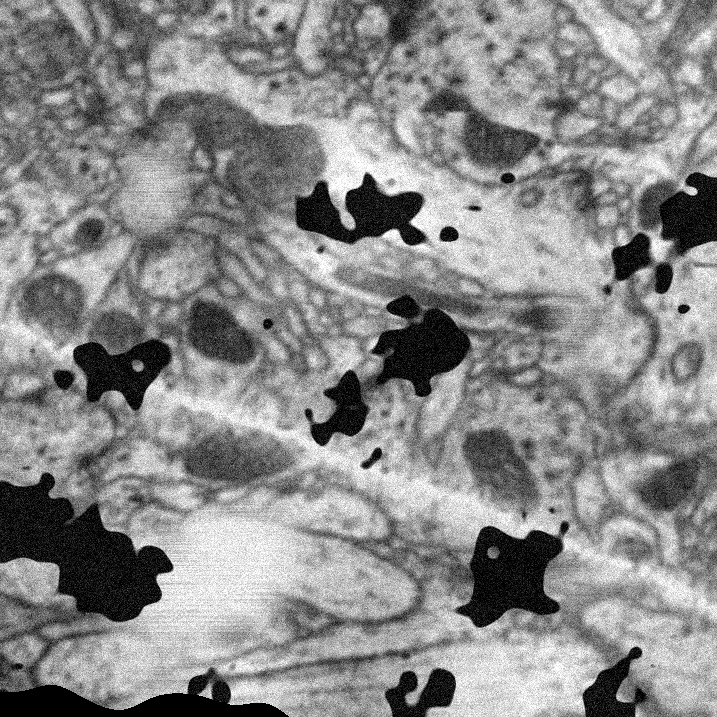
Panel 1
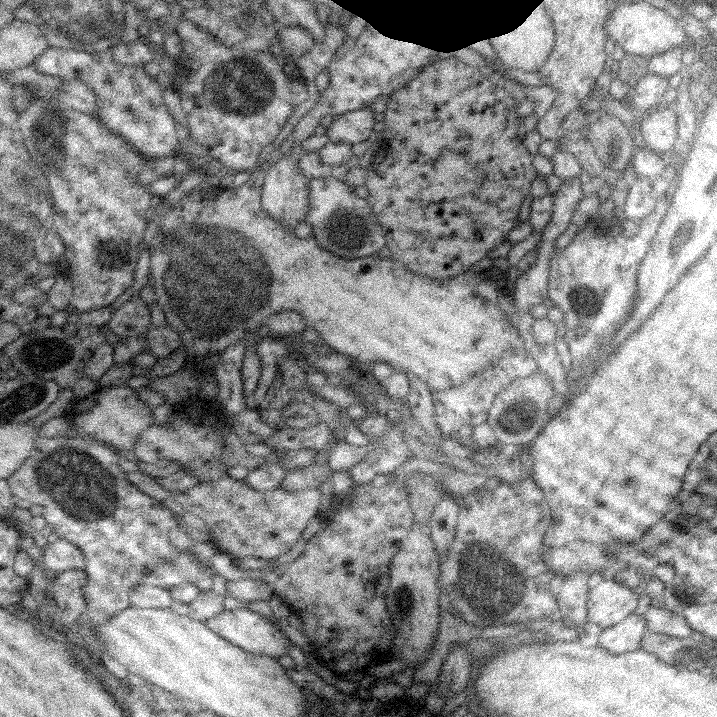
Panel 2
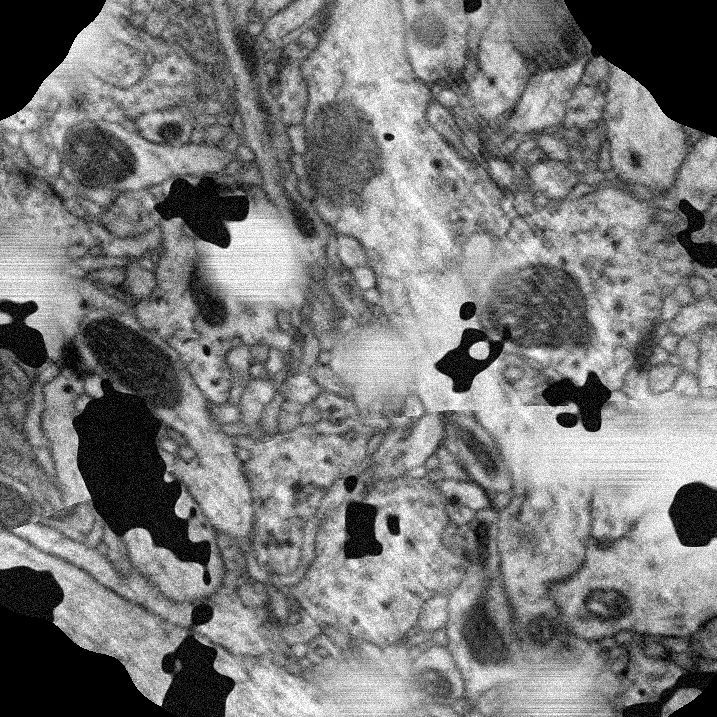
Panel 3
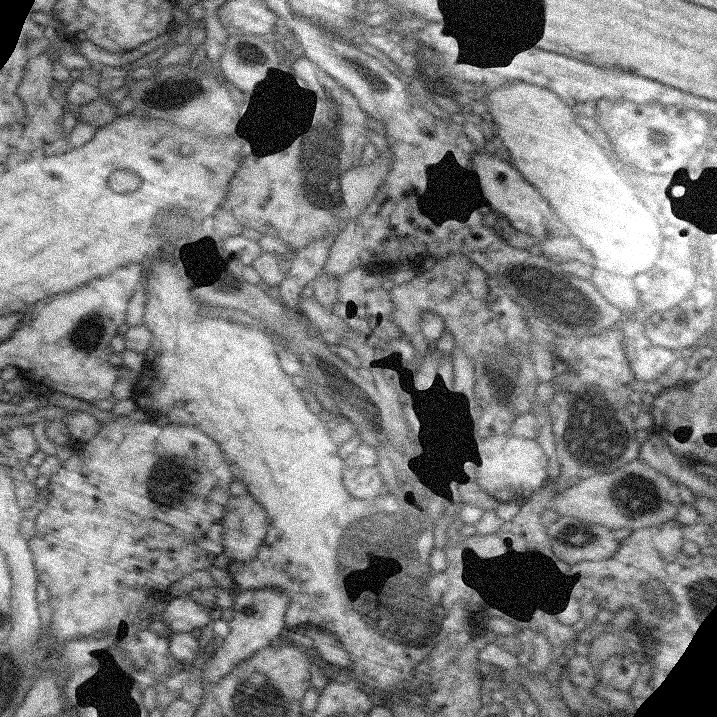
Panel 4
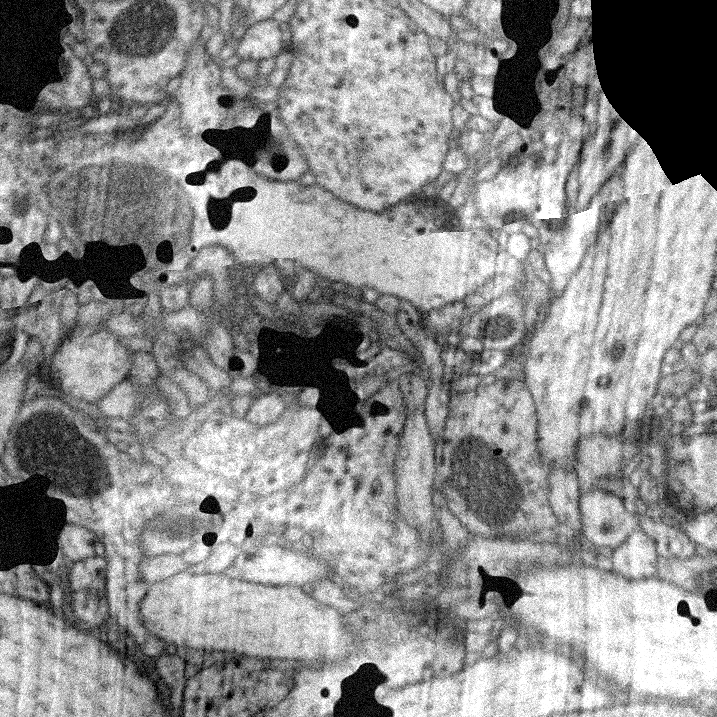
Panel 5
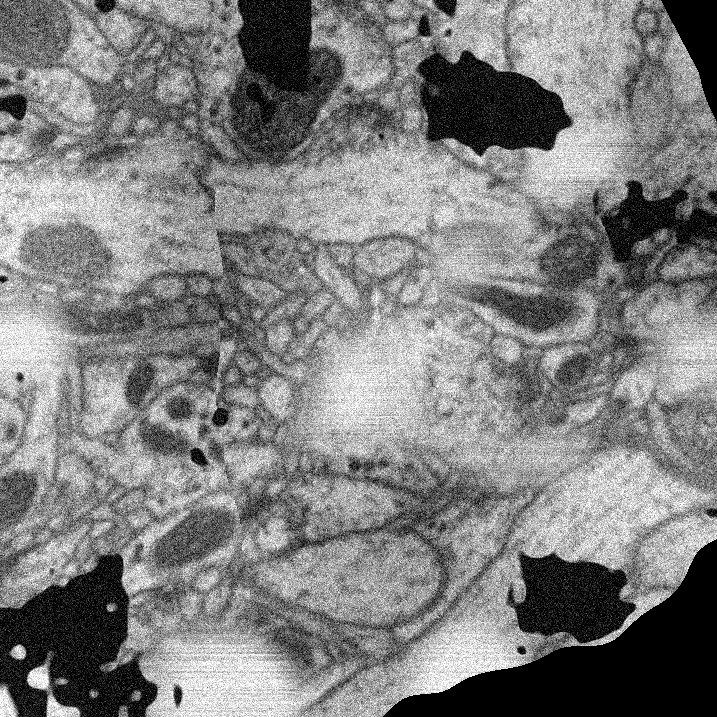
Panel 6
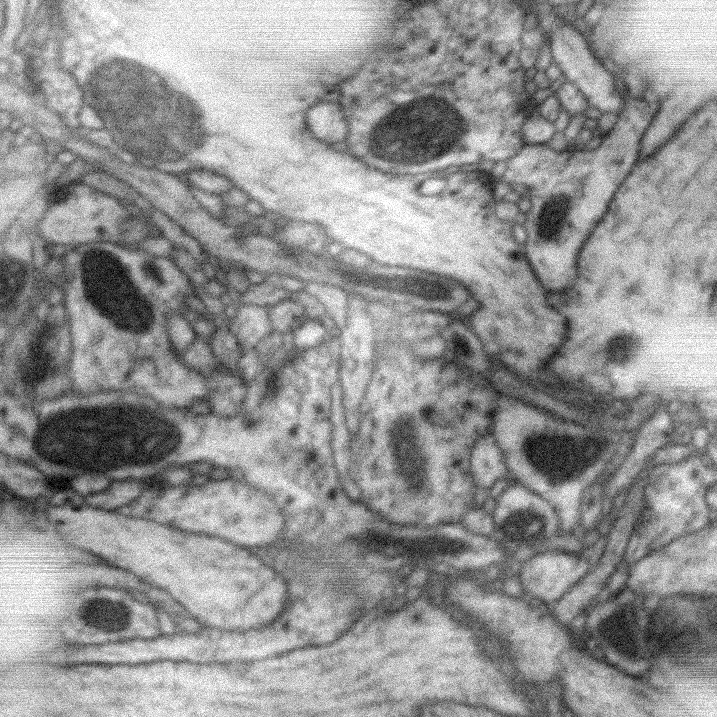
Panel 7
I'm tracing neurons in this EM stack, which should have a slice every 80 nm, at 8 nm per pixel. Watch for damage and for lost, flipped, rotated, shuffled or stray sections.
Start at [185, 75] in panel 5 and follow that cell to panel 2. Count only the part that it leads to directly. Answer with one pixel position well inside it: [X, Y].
[287, 194]

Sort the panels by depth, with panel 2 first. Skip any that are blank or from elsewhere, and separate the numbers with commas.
2, 5, 4, 1, 7, 3, 6

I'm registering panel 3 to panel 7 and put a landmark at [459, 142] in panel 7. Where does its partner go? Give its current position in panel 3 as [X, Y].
[562, 339]

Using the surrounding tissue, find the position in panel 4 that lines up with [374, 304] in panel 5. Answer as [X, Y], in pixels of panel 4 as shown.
[302, 374]

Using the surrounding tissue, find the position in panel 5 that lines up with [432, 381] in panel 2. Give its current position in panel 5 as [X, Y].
[420, 299]

